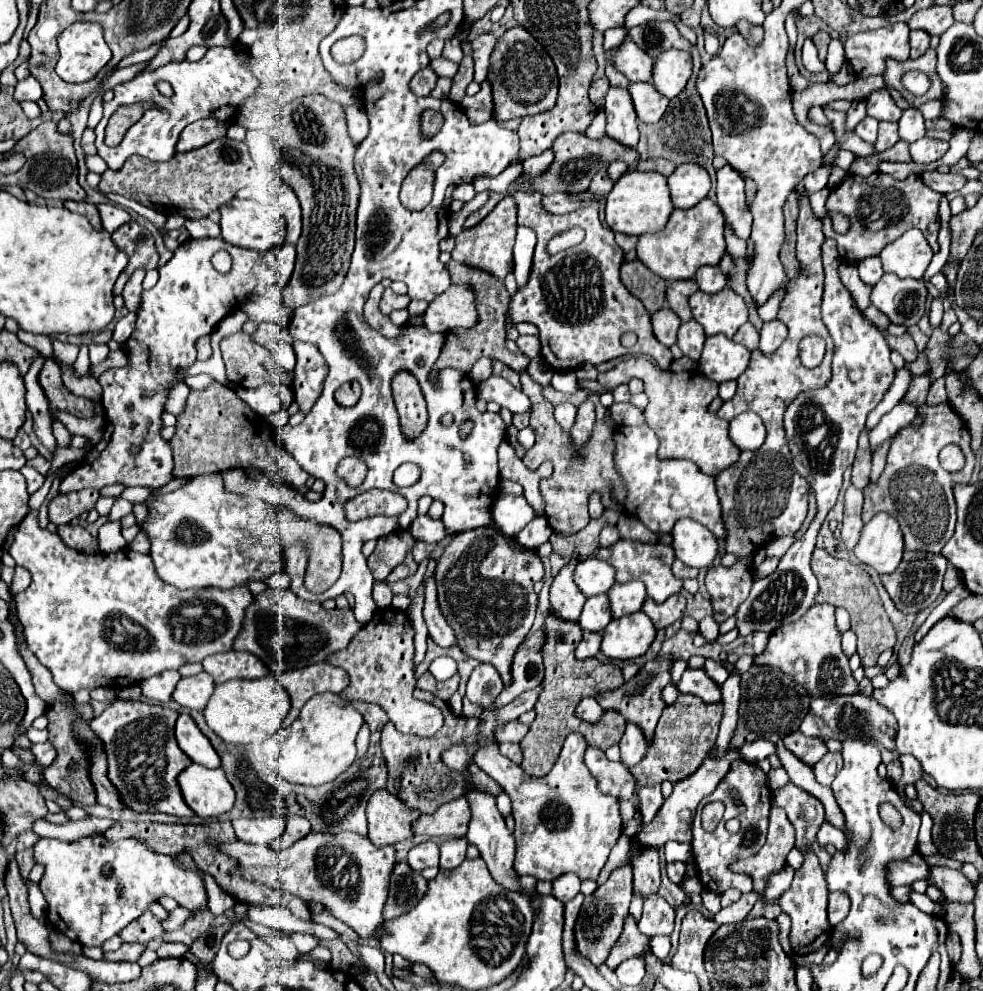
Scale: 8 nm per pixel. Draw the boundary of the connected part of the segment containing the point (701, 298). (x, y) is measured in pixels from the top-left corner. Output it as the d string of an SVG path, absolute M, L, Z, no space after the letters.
M723 288L717 294L695 292L689 298L693 318L705 328L707 336L725 334L731 338L741 324L747 322L747 306L739 294L731 288Z

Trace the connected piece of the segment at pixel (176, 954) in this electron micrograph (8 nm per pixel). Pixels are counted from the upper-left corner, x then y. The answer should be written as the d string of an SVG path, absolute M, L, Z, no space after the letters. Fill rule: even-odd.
M165 942L161 944L161 948L157 950L159 958L181 958L185 954L187 946L185 944L173 944L173 942Z

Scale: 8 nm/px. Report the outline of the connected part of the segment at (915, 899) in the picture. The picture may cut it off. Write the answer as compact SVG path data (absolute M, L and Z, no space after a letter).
M915 890L909 892L909 902L915 904L921 912L925 914L931 914L931 916L943 916L943 908L939 904L935 904L933 900L929 900L925 894L919 894Z

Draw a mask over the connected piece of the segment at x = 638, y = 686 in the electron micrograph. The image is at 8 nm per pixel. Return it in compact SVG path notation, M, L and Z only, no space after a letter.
M655 656L645 666L641 666L641 670L629 682L623 682L621 688L609 690L609 692L599 692L595 700L605 710L617 710L619 714L623 714L623 718L627 722L635 722L637 726L645 728L645 736L653 738L653 730L657 726L657 720L659 720L663 708L665 708L665 704L661 700L661 690L671 682L671 666L673 666L673 658Z

